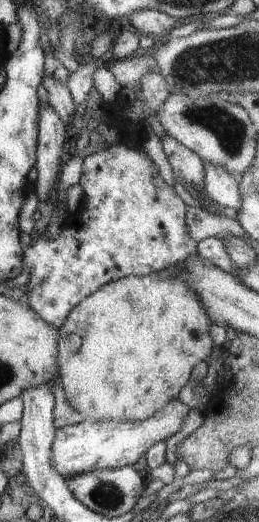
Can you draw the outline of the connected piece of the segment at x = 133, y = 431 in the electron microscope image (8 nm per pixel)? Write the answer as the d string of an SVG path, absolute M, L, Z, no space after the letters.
M177 397L140 422L94 422L85 419L79 424L64 426L56 430L52 443L53 465L65 479L83 472L133 466L152 445L175 435L185 423L189 410Z

